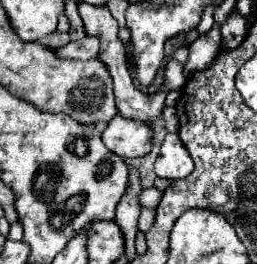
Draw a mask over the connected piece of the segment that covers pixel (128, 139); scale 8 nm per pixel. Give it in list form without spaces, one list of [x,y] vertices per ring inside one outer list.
[[[116,114],[106,130],[102,132],[102,142],[108,150],[118,154],[124,160],[138,158],[150,152],[152,142],[152,128],[140,120],[128,120]]]

